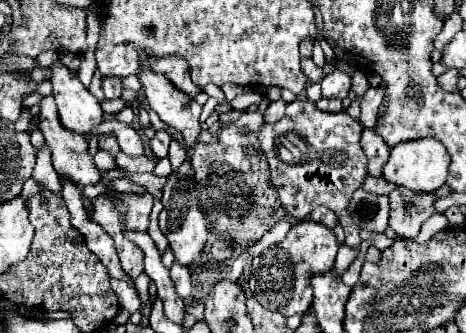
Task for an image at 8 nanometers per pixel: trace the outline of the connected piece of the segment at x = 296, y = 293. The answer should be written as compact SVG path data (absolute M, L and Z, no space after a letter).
M306 219L296 223L286 239L278 245L264 249L258 257L254 257L250 267L250 291L252 295L270 311L280 311L282 315L296 315L306 313L312 303L312 287L310 277L316 273L326 273L332 269L336 253L338 253L338 239L332 229L324 227L322 223L312 223Z

